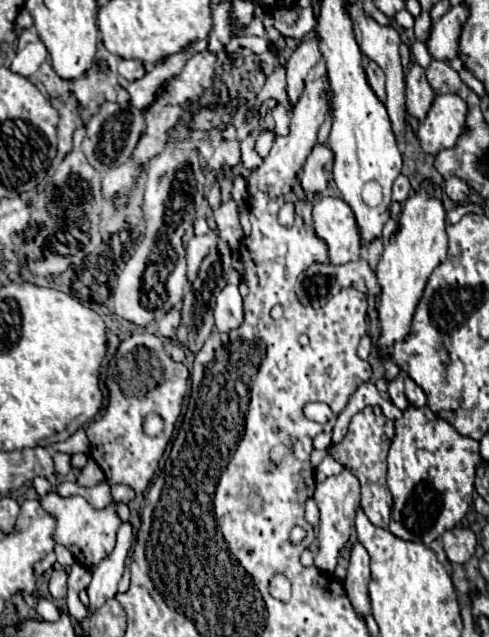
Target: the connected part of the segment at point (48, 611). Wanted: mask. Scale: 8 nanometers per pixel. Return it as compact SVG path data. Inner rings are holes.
M42 599L42 601L38 603L38 613L40 613L44 619L48 619L48 621L58 621L60 611L58 611L56 605L52 607L52 603L48 603L48 601L48 599ZM50 617L52 617L52 619L50 619Z

